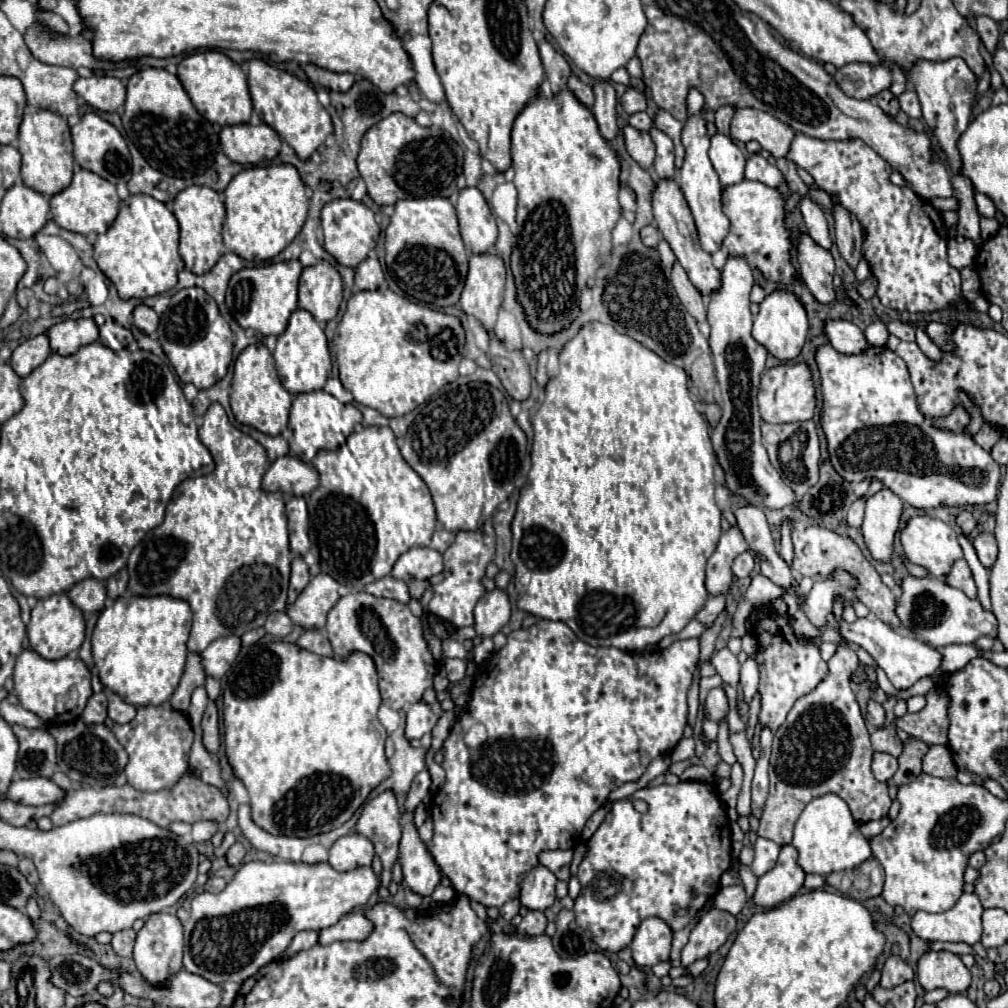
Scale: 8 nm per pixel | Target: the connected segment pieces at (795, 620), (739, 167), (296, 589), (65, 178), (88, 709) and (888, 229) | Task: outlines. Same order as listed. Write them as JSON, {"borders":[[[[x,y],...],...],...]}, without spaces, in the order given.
{"borders":[[[[801,610],[795,612],[789,620],[791,620],[791,626],[793,626],[795,634],[801,636],[801,638],[819,638],[819,636],[823,636],[823,630],[817,628],[817,626],[813,626],[809,622],[809,618]]],[[[715,134],[711,138],[709,158],[723,184],[723,188],[739,184],[745,180],[745,156],[725,134]]],[[[295,556],[291,562],[291,584],[289,584],[289,602],[293,602],[301,590],[307,586],[307,582],[311,580],[309,574],[309,566],[301,556]]],[[[37,110],[35,114],[23,114],[17,138],[17,150],[23,156],[21,164],[21,178],[23,182],[47,196],[57,194],[65,186],[69,186],[73,178],[73,142],[71,142],[71,128],[67,118],[51,112],[51,110]]],[[[103,692],[93,694],[81,714],[81,720],[87,724],[97,724],[97,722],[105,722],[107,718],[107,696]]],[[[797,134],[787,158],[807,170],[825,192],[837,194],[841,204],[851,210],[867,230],[863,256],[879,280],[877,296],[883,306],[909,312],[933,312],[963,300],[959,270],[947,262],[949,234],[941,212],[935,212],[925,198],[919,202],[919,196],[911,188],[895,186],[889,180],[893,166],[875,150],[865,142],[817,142],[815,138]]]]}

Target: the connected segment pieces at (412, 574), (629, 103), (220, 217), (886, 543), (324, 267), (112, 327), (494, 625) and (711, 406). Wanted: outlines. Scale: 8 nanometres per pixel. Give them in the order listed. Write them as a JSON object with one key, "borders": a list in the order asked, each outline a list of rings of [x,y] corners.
{"borders":[[[[411,548],[399,556],[391,576],[397,580],[429,580],[443,572],[443,556],[433,548]]],[[[629,88],[629,90],[623,94],[621,104],[623,104],[623,110],[625,110],[629,116],[631,116],[631,114],[635,114],[635,112],[643,112],[643,110],[645,110],[645,106],[647,106],[645,96],[643,96],[641,92],[633,90],[633,88]]],[[[189,186],[177,194],[173,200],[173,214],[181,226],[181,244],[179,254],[185,262],[185,266],[193,274],[205,274],[211,270],[221,254],[225,252],[225,244],[221,238],[221,228],[225,220],[225,206],[219,198],[219,194],[213,188],[207,186]]],[[[885,488],[867,500],[861,532],[867,550],[877,562],[891,562],[893,542],[899,532],[901,514],[903,502]]],[[[327,260],[303,268],[299,280],[299,308],[311,312],[319,322],[329,322],[337,316],[341,298],[343,280]]],[[[107,318],[107,322],[99,328],[99,342],[111,350],[121,350],[135,344],[135,336],[131,330],[119,326],[113,318]]],[[[503,590],[485,592],[475,606],[475,632],[479,636],[495,636],[511,616],[511,604]]],[[[717,402],[705,404],[705,418],[707,418],[707,422],[711,424],[711,428],[715,428],[715,424],[717,424],[719,418],[721,418],[721,408],[719,408]]]]}

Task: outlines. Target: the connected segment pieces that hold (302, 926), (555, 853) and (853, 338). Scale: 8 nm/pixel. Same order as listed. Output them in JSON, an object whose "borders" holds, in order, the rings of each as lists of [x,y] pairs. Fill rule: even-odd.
{"borders":[[[[247,862],[243,864],[235,878],[219,894],[201,892],[191,902],[191,916],[183,924],[185,928],[185,956],[183,968],[191,974],[197,974],[213,984],[223,982],[245,982],[257,970],[277,956],[281,956],[293,936],[301,930],[323,930],[341,920],[343,914],[363,906],[369,896],[377,890],[379,876],[371,868],[355,868],[351,872],[337,872],[327,862],[305,864],[305,862]]],[[[543,850],[539,854],[539,864],[549,868],[551,872],[557,872],[561,866],[571,862],[573,852],[571,850]]],[[[829,320],[825,324],[825,334],[827,334],[831,346],[843,354],[859,354],[869,346],[863,330],[853,322]]]]}

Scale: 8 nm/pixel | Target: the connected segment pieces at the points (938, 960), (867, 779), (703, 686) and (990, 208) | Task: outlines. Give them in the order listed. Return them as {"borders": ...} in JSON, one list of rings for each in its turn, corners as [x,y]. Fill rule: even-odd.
{"borders":[[[[929,950],[919,958],[917,978],[923,990],[945,988],[949,992],[965,992],[971,984],[971,972],[953,952]]],[[[839,644],[835,656],[829,660],[829,676],[811,694],[795,702],[787,722],[775,732],[769,766],[771,790],[757,832],[761,838],[773,840],[779,846],[789,844],[793,826],[805,806],[827,794],[837,794],[845,800],[853,820],[859,824],[881,820],[889,814],[891,798],[887,784],[877,782],[871,772],[873,746],[859,704],[849,686],[855,662],[859,662],[855,650]]],[[[716,673],[715,676],[709,677],[709,678],[701,678],[700,680],[700,689],[699,689],[699,703],[700,706],[703,708],[704,714],[706,714],[705,709],[705,699],[706,696],[712,688],[714,688],[716,685],[722,685],[723,680],[721,677]]],[[[977,192],[975,194],[975,202],[977,202],[977,210],[979,210],[981,216],[987,216],[987,218],[993,218],[995,216],[997,208],[995,208],[995,204],[993,204],[993,200],[989,196]]]]}

